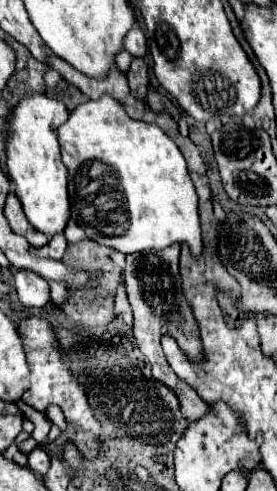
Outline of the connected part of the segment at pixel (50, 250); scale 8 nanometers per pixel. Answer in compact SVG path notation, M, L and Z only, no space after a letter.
M63 235L51 237L51 241L47 243L47 257L51 257L51 259L61 259L63 253L65 253L65 247L67 247L67 241L65 241Z

